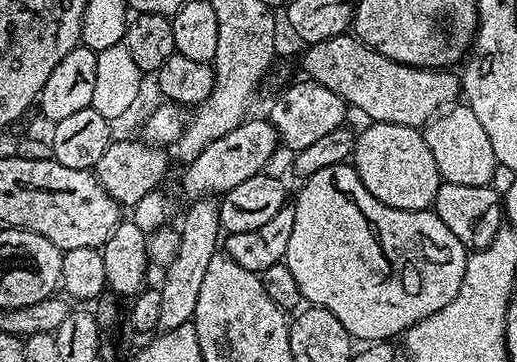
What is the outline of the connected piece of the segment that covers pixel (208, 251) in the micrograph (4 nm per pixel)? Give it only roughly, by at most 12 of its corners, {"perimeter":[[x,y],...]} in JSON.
{"perimeter":[[213,197],[189,203],[160,283],[158,330],[191,321],[223,233]]}

